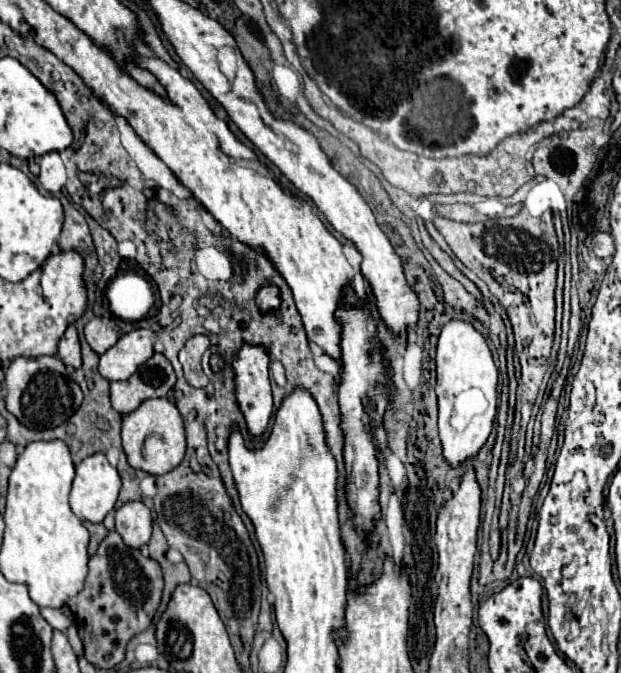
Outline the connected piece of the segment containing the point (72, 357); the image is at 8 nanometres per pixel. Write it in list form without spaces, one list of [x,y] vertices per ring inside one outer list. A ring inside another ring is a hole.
[[[71,324],[67,328],[67,332],[63,334],[63,338],[59,342],[57,356],[63,360],[65,366],[81,368],[81,346],[79,346],[79,336],[77,336],[77,330],[75,330],[75,324]]]

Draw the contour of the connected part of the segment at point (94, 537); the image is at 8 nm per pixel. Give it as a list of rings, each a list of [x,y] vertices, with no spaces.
[[[85,522],[89,534],[91,534],[91,542],[89,542],[89,556],[93,556],[97,552],[97,546],[101,544],[101,540],[107,536],[107,528],[103,524],[93,524],[93,522]]]

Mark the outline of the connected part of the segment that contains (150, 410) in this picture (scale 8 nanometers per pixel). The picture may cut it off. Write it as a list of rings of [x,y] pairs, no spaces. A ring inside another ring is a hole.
[[[151,398],[145,400],[135,412],[123,416],[123,428],[121,428],[121,438],[123,438],[123,450],[127,454],[127,460],[133,468],[149,472],[149,474],[167,474],[173,468],[179,466],[179,462],[185,456],[185,428],[183,428],[183,418],[173,402],[167,398]]]

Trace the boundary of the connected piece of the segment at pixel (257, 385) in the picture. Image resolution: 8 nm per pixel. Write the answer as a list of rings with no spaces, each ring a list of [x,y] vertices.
[[[243,344],[241,350],[235,354],[233,360],[233,370],[235,370],[235,384],[237,384],[237,400],[239,408],[247,420],[247,428],[251,436],[261,436],[263,430],[269,424],[269,418],[273,414],[273,396],[271,396],[271,386],[269,386],[269,356],[265,346],[251,346]]]

